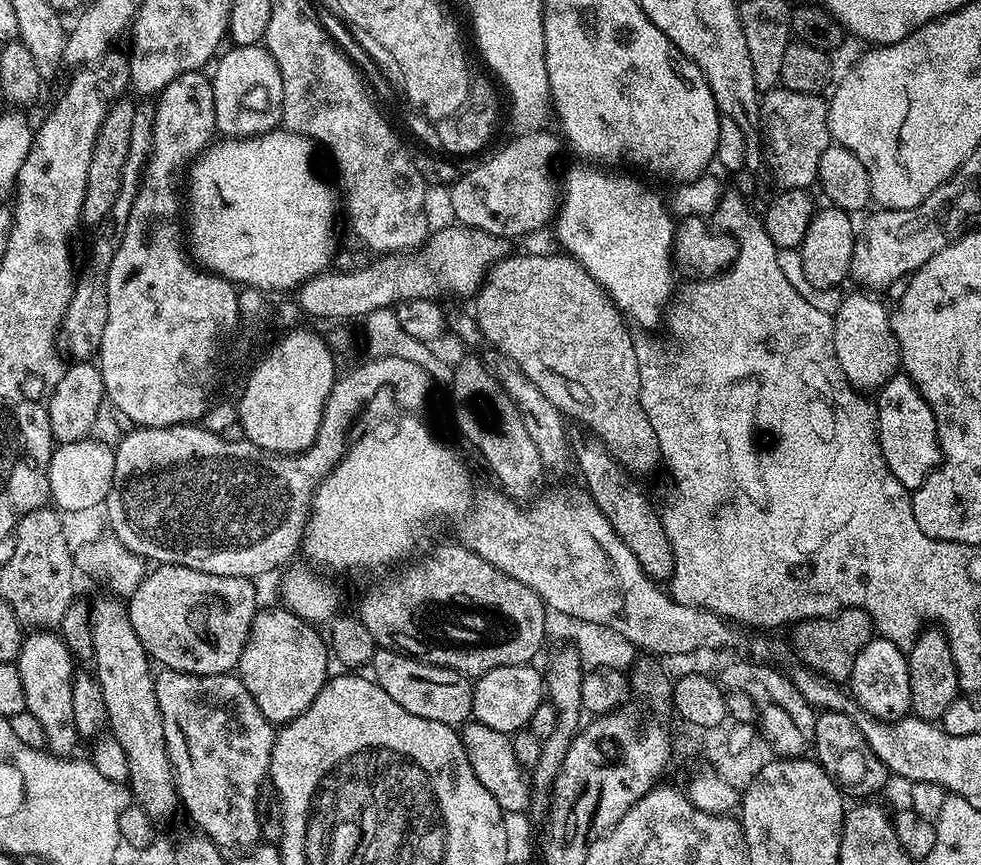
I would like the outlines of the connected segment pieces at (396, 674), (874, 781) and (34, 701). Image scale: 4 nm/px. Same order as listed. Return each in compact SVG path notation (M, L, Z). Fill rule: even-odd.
M377 647L372 655L370 669L374 672L377 686L386 690L402 710L410 710L410 714L418 714L418 718L430 718L453 726L472 720L473 681L462 673L381 647Z
M821 711L816 718L811 747L816 748L814 759L822 765L825 774L832 777L845 793L853 792L854 795L860 796L856 798L875 797L872 795L882 791L884 783L890 779L888 768L878 755L874 754L874 750L863 737L862 730L855 725L853 717L846 713Z
M32 630L25 635L18 667L22 674L22 690L26 690L26 711L34 714L46 734L44 748L51 755L68 758L73 755L78 737L74 726L74 657L66 642L55 631Z

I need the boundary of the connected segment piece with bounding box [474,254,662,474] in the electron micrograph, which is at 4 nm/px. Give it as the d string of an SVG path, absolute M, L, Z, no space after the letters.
M510 254L504 260L499 260L497 264L495 264L490 271L488 271L488 276L484 279L483 284L480 285L480 291L476 293L474 297L474 303L476 303L476 312L474 311L474 319L476 325L480 327L483 339L486 341L489 340L490 343L493 344L494 347L497 348L497 353L503 354L511 358L514 363L522 370L522 374L526 374L526 378L530 378L530 382L534 382L534 386L538 386L538 390L542 390L542 394L546 396L558 408L560 413L567 418L569 421L577 420L577 425L583 426L587 431L591 432L593 436L597 436L597 438L602 441L608 448L608 453L612 457L615 458L617 462L622 465L622 467L627 468L629 472L633 474L639 474L639 472L652 472L656 467L661 467L662 457L660 454L660 444L659 440L654 434L654 426L650 426L650 422L646 418L646 410L642 410L642 402L640 401L640 367L638 366L638 354L636 353L636 345L637 341L635 339L632 340L632 336L628 333L625 319L622 317L620 310L613 304L612 300L609 299L607 293L603 288L600 287L599 284L594 282L594 278L590 278L590 274L585 270L585 268L580 267L579 264L576 263L571 257L559 254L560 256L516 256L516 254Z

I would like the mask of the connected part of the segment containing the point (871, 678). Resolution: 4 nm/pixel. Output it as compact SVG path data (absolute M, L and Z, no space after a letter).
M874 638L854 661L850 677L850 696L862 711L868 711L876 719L893 721L907 717L912 710L910 702L910 674L905 649L893 640Z

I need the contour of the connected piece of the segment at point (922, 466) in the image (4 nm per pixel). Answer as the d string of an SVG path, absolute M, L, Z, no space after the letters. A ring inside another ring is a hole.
M898 374L890 378L878 390L875 397L876 437L880 440L882 458L890 466L890 474L902 482L902 486L915 490L926 482L926 478L942 463L940 454L940 429L926 402L926 398L914 386L910 377Z

